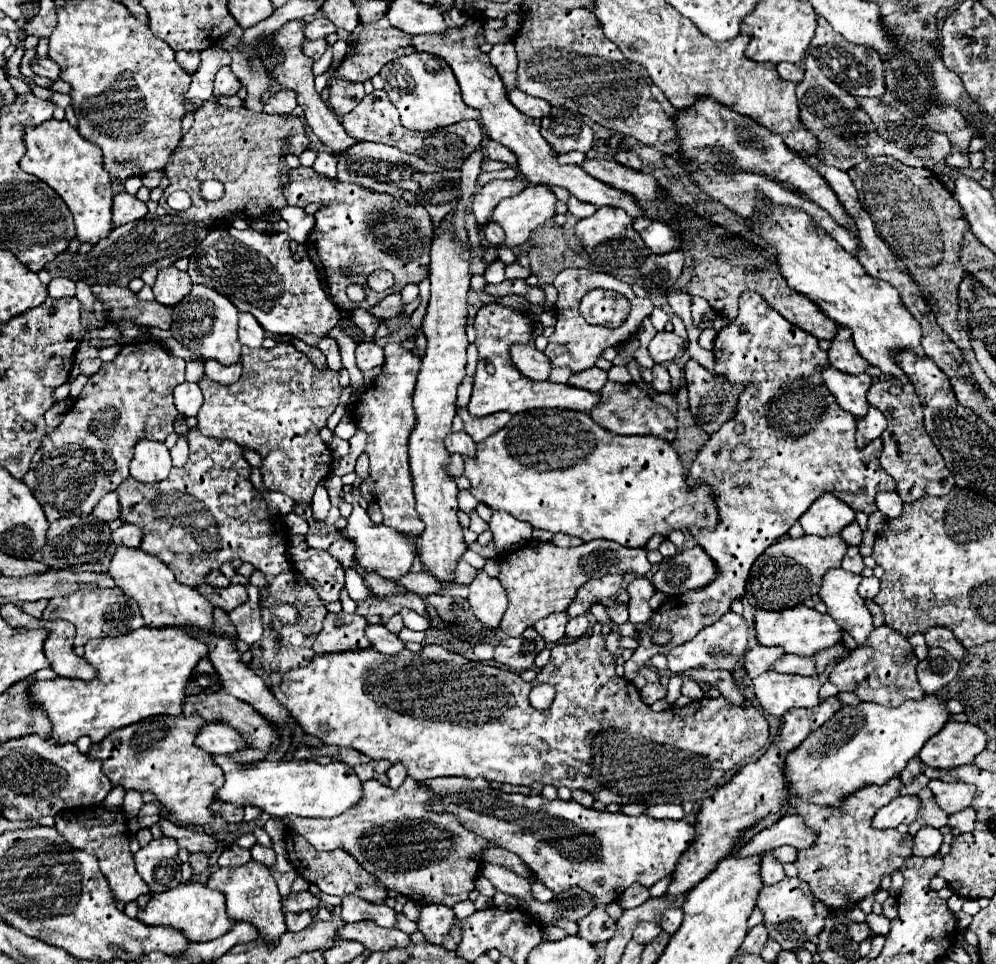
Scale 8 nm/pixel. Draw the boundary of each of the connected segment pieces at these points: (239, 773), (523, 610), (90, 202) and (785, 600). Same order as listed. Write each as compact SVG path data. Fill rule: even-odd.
M213 756L213 762L221 766L225 784L217 790L215 800L235 804L239 808L255 806L273 818L289 814L311 818L333 818L355 806L361 796L361 780L353 768L345 762L331 762L327 766L315 760L261 760L257 764L239 764L231 756Z
M609 540L585 542L577 548L559 548L553 542L531 542L529 546L523 546L501 560L499 582L509 598L509 608L503 616L501 632L507 636L521 636L521 632L533 626L539 618L553 612L565 612L577 590L593 578L627 572L645 576L649 570L651 562L647 560L645 550L625 548Z
M47 120L39 126L25 128L25 156L21 158L21 168L27 174L37 176L39 180L45 180L69 206L75 218L77 226L77 238L81 242L99 242L101 238L109 236L113 230L111 226L111 180L109 174L103 170L103 154L93 144L81 138L75 126L71 126L67 120Z
M841 536L781 538L755 560L747 580L745 598L753 608L763 608L763 610L783 610L803 604L807 598L811 598L811 594L819 592L823 574L829 568L841 566L845 552L847 552L847 544L841 540Z

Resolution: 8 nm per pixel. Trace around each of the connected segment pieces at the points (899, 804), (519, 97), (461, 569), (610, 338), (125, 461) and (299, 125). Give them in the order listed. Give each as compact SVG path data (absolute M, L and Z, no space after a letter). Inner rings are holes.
M897 796L893 802L883 806L875 818L873 818L873 828L877 830L887 830L887 828L897 828L899 824L911 824L917 818L921 800L917 796Z
M511 90L507 96L509 96L511 104L517 106L517 110L525 112L525 116L529 116L529 118L533 118L533 120L539 120L539 118L543 118L543 116L549 116L551 106L549 106L545 100L541 100L541 98L527 96L527 94L521 92L521 90Z
M461 560L461 562L457 564L455 582L459 582L459 584L471 584L471 582L473 582L473 576L477 576L477 570L475 570L471 564L467 564L465 560Z
M571 268L571 270L563 270L561 274L557 274L553 286L559 292L557 304L555 304L555 332L549 338L549 344L545 348L545 356L549 358L551 366L555 368L571 368L573 372L583 372L585 368L593 368L597 358L607 350L613 348L625 340L629 340L641 326L643 318L647 318L653 312L653 304L649 298L639 298L635 296L635 292L631 290L631 286L623 280L617 280L615 276L607 276L603 272L591 272L587 268ZM593 288L611 288L619 294L623 294L629 302L631 302L631 314L629 318L619 326L619 328L603 328L603 326L591 326L583 320L583 316L579 316L579 302L581 298L593 290Z
M139 340L127 344L113 362L103 362L101 370L89 378L79 398L73 402L73 410L67 412L65 420L45 436L41 448L33 456L31 470L23 476L23 482L43 506L49 522L55 522L61 516L91 514L105 494L117 490L119 484L129 478L133 448L139 440L157 438L159 442L165 442L165 438L173 432L173 420L179 414L173 404L173 388L181 382L185 382L185 360L175 358L159 340Z
M205 100L205 104L201 104L201 108L197 108L197 112L195 112L195 122L193 122L191 130L181 138L179 150L169 158L165 176L169 176L171 184L163 190L163 198L159 200L159 206L169 210L167 196L175 190L185 190L193 198L193 206L185 212L177 212L177 216L193 218L199 226L213 226L219 222L229 224L235 218L243 218L243 220L251 222L253 218L259 218L259 216L267 214L269 210L277 212L287 204L287 200L283 198L283 192L281 192L281 188L283 188L281 160L287 154L301 156L301 152L307 150L307 146L309 146L309 138L305 132L305 124L297 116L269 116L265 112L249 112L245 106L225 108L215 100ZM207 178L215 178L225 184L225 196L221 200L207 202L199 196L199 186Z

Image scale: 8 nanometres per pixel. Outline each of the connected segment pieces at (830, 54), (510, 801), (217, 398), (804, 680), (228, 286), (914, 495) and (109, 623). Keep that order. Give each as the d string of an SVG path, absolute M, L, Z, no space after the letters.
M819 18L817 34L809 44L809 54L817 60L821 72L839 84L843 90L847 90L853 96L869 96L869 98L881 98L885 94L883 84L883 60L873 48L861 48L859 44L849 44L841 34L833 32L829 28L829 22L825 18Z
M433 778L427 782L421 782L421 786L429 788L437 800L429 804L431 812L447 812L457 816L457 820L469 828L471 832L485 836L489 842L497 842L501 848L517 854L531 874L541 880L547 888L555 892L555 900L561 892L579 886L581 890L589 892L595 900L593 912L589 912L585 918L577 922L579 936L585 938L591 944L607 942L615 934L615 920L607 914L605 904L617 900L633 882L639 882L643 886L653 886L657 880L669 876L679 860L679 856L687 850L695 836L695 828L685 820L655 820L647 814L641 816L627 816L623 812L597 812L593 808L585 808L573 800L563 802L559 798L547 800L543 796L523 796L523 794L505 794L501 790L495 790L489 786L483 778Z
M279 342L273 350L265 348L249 348L243 346L243 374L231 384L223 386L209 376L199 380L199 388L203 390L205 402L199 410L199 430L205 436L213 436L217 440L233 440L241 448L255 450L263 458L263 482L267 490L275 490L291 496L295 504L295 514L303 514L311 504L313 492L317 484L321 484L331 470L331 452L327 444L321 440L319 432L325 426L327 418L335 412L341 396L341 386L337 372L329 368L317 368L303 352L287 342Z
M833 660L823 674L797 676L765 672L753 680L755 696L761 708L771 716L783 716L791 708L813 708L819 704L819 688L827 682L833 666L841 660Z
M217 226L189 258L187 274L193 284L217 290L241 312L253 314L265 332L295 336L309 346L317 346L341 320L341 312L337 312L329 296L325 296L313 262L309 258L303 258L301 262L293 260L289 242L291 238L287 232L269 234L253 228L235 230L233 226Z
M897 380L875 382L867 392L869 404L873 408L881 410L889 422L887 430L881 436L881 442L883 442L881 466L897 482L895 492L901 496L903 502L915 502L923 496L945 496L955 486L955 480L953 480L951 472L947 470L939 450L933 446L929 434L925 432L923 408L913 390L913 384L905 382L901 396L891 396L889 386L893 382L897 382Z
M97 588L97 590L79 590L69 596L55 596L49 600L45 612L45 620L55 620L63 618L75 624L77 634L75 634L75 654L83 656L83 646L91 638L115 638L121 634L127 634L131 630L137 630L145 626L137 602L121 592L121 588Z

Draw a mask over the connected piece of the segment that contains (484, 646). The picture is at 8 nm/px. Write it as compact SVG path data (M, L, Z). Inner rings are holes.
M482 642L474 647L474 653L480 661L486 661L493 658L494 646L492 642Z

